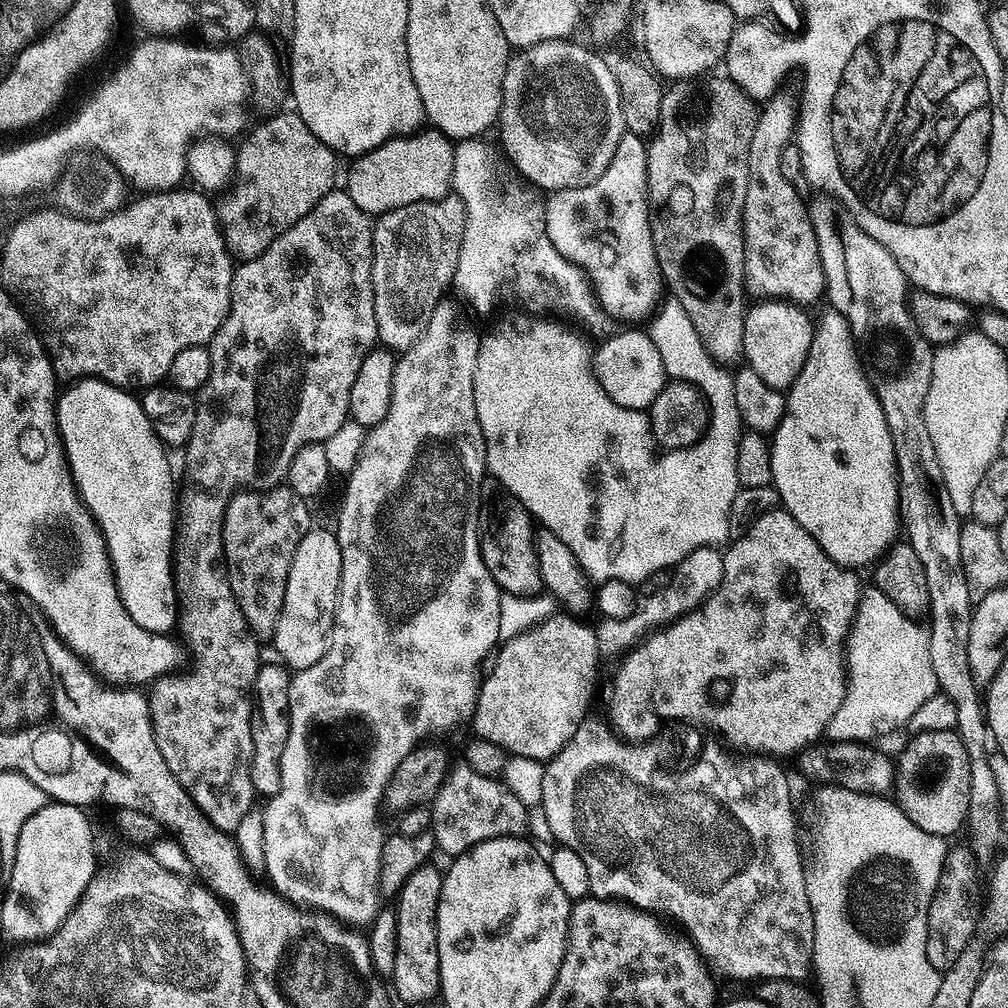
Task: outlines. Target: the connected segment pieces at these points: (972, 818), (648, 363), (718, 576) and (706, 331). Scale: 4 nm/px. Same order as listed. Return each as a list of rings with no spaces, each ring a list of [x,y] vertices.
[[[816,194],[813,200],[807,201],[808,217],[810,218],[810,226],[814,228],[814,238],[818,242],[818,254],[822,258],[822,270],[824,271],[824,287],[826,289],[826,300],[831,307],[836,309],[836,312],[845,319],[848,324],[848,329],[851,332],[852,339],[856,341],[856,347],[859,349],[858,355],[862,361],[864,375],[868,377],[868,383],[872,385],[874,394],[878,398],[878,402],[882,406],[882,414],[886,414],[886,426],[890,430],[890,442],[894,444],[894,462],[896,463],[896,485],[898,486],[898,502],[900,503],[900,523],[902,525],[903,535],[906,537],[906,542],[910,546],[914,546],[914,554],[918,554],[918,559],[922,561],[922,570],[926,573],[926,590],[930,590],[930,598],[928,599],[928,611],[926,613],[927,621],[926,631],[928,633],[928,641],[930,642],[930,666],[934,666],[934,678],[936,679],[936,687],[939,695],[945,696],[953,703],[954,718],[956,719],[955,731],[958,738],[962,740],[962,746],[966,748],[966,758],[970,764],[970,806],[968,807],[968,819],[966,821],[966,833],[968,832],[967,847],[970,849],[972,856],[977,861],[988,860],[997,855],[998,849],[996,847],[1000,844],[1000,827],[1002,821],[1000,818],[1000,795],[998,794],[998,782],[994,782],[994,770],[990,770],[990,762],[988,757],[990,749],[987,744],[990,744],[990,733],[988,731],[988,718],[984,715],[984,701],[982,699],[981,689],[974,682],[974,674],[970,674],[970,657],[966,650],[970,643],[970,622],[972,621],[972,610],[974,601],[970,590],[968,589],[968,579],[966,578],[966,570],[962,570],[962,553],[958,538],[960,537],[960,526],[962,518],[958,514],[958,510],[954,510],[954,502],[950,502],[950,493],[946,491],[946,482],[942,478],[942,466],[938,466],[938,454],[934,454],[934,442],[930,438],[930,430],[926,430],[926,418],[924,417],[924,407],[926,406],[926,394],[930,394],[930,378],[932,377],[932,353],[934,351],[933,345],[928,343],[927,338],[920,332],[919,326],[916,325],[916,317],[913,309],[910,307],[910,285],[908,279],[902,274],[902,270],[898,266],[898,262],[894,262],[894,258],[890,254],[890,250],[886,250],[886,246],[882,246],[878,242],[874,242],[874,238],[870,238],[870,234],[866,234],[866,230],[862,230],[856,225],[855,219],[842,207],[839,200],[835,196],[827,194]]]
[[[620,332],[600,345],[592,352],[592,373],[594,378],[606,390],[606,394],[618,406],[646,410],[658,398],[666,383],[661,355],[657,352],[651,337],[642,332]]]
[[[719,547],[696,548],[690,554],[686,554],[682,562],[674,565],[674,571],[669,575],[667,584],[656,592],[647,593],[635,612],[631,612],[621,620],[604,618],[601,619],[601,624],[595,625],[596,641],[601,653],[608,654],[608,652],[618,652],[624,646],[631,647],[659,626],[669,624],[679,616],[693,612],[722,583],[723,573],[724,552]]]
[[[720,74],[720,76],[704,76],[701,75],[695,79],[681,78],[673,83],[668,88],[663,89],[664,97],[666,102],[662,102],[660,109],[664,114],[664,124],[662,124],[662,132],[656,132],[662,134],[658,140],[654,141],[654,148],[648,148],[648,160],[650,166],[646,166],[646,174],[648,175],[648,210],[650,222],[650,230],[652,231],[652,241],[654,242],[654,254],[656,255],[656,267],[662,277],[663,283],[666,288],[672,292],[670,293],[671,299],[677,300],[682,306],[682,310],[686,310],[686,314],[690,314],[690,322],[694,322],[694,330],[698,330],[698,338],[702,338],[702,344],[706,346],[706,350],[710,355],[721,362],[729,362],[728,360],[740,360],[743,350],[744,343],[742,342],[742,334],[744,333],[744,313],[746,311],[746,303],[744,304],[744,296],[746,297],[746,277],[744,275],[744,203],[746,202],[746,182],[748,181],[748,151],[750,150],[750,138],[754,138],[754,126],[756,125],[756,117],[758,115],[758,104],[757,101],[753,100],[751,96],[747,96],[745,92],[736,85],[733,80],[728,79],[727,75]]]

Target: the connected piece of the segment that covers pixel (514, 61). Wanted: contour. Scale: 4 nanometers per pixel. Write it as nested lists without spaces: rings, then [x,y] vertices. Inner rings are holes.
[[[571,39],[547,40],[517,51],[509,59],[502,82],[502,106],[498,121],[499,147],[507,163],[527,183],[548,194],[590,186],[590,182],[602,178],[606,166],[610,166],[614,158],[614,150],[618,150],[622,134],[626,131],[622,122],[622,104],[618,98],[618,82],[610,78],[611,72],[600,68],[594,70],[594,66],[598,64],[594,59],[588,60],[591,49],[572,43]],[[588,78],[592,82],[584,92],[584,80]]]

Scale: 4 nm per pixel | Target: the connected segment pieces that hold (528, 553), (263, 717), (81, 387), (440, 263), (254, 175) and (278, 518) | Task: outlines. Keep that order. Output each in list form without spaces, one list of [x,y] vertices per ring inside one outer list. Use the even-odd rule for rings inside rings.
[[[513,503],[500,516],[500,521],[489,532],[485,531],[480,538],[482,562],[490,570],[501,593],[510,596],[535,596],[541,591],[538,554],[534,550],[534,521],[521,504]]]
[[[261,663],[256,681],[252,684],[254,711],[252,713],[252,765],[250,778],[257,797],[271,798],[282,786],[282,750],[290,734],[290,682],[292,676],[283,663]]]
[[[80,378],[67,385],[68,389],[61,391],[56,398],[56,431],[60,434],[60,440],[64,443],[64,454],[68,462],[68,471],[72,475],[76,493],[80,501],[88,508],[88,513],[93,517],[101,535],[104,536],[104,545],[108,547],[108,557],[112,563],[112,573],[116,579],[116,589],[120,595],[122,606],[130,614],[142,630],[159,632],[161,634],[171,633],[178,624],[178,585],[174,575],[174,552],[172,556],[172,527],[178,524],[178,492],[176,496],[176,484],[172,481],[172,468],[168,465],[166,445],[154,434],[154,426],[150,426],[150,418],[142,410],[139,399],[131,391],[116,388],[105,380],[93,380],[91,378]]]
[[[455,194],[440,200],[423,200],[398,210],[379,213],[372,230],[372,289],[376,338],[383,347],[399,354],[414,347],[418,338],[430,326],[434,310],[445,299],[444,291],[453,287],[452,279],[462,250],[462,234],[466,230],[466,206]]]
[[[295,111],[280,112],[254,128],[236,148],[236,179],[230,194],[233,196],[218,208],[228,251],[241,261],[265,252],[276,236],[310,214],[317,202],[337,187],[337,153],[327,148]]]
[[[273,486],[263,490],[241,490],[235,492],[226,506],[222,542],[224,543],[224,566],[230,582],[230,590],[246,618],[257,641],[271,641],[274,630],[278,626],[278,614],[282,614],[282,606],[286,598],[286,582],[290,574],[290,566],[294,554],[298,550],[298,542],[313,527],[314,520],[308,513],[309,501],[302,499],[287,486]]]

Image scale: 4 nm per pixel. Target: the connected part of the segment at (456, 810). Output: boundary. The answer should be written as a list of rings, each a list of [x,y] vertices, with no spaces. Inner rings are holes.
[[[460,762],[449,771],[440,796],[444,800],[444,836],[442,832],[442,852],[448,858],[461,856],[475,844],[493,840],[499,836],[523,837],[528,828],[530,808],[524,805],[499,779],[491,780],[482,774],[474,774],[468,765]]]

